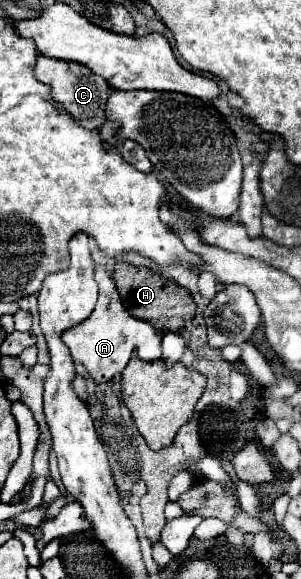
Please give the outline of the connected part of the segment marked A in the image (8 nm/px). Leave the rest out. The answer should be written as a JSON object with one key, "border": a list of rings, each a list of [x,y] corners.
{"border":[[[96,264],[96,280],[100,284],[100,298],[96,302],[94,312],[80,326],[72,326],[70,330],[66,330],[62,338],[76,364],[82,364],[96,382],[108,382],[126,368],[126,364],[130,362],[130,354],[134,350],[138,350],[138,356],[146,362],[160,360],[162,358],[160,342],[164,334],[156,330],[152,324],[142,322],[128,314],[114,286],[112,276],[100,264]]]}

